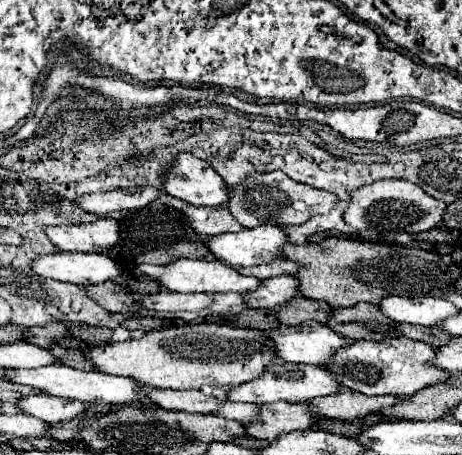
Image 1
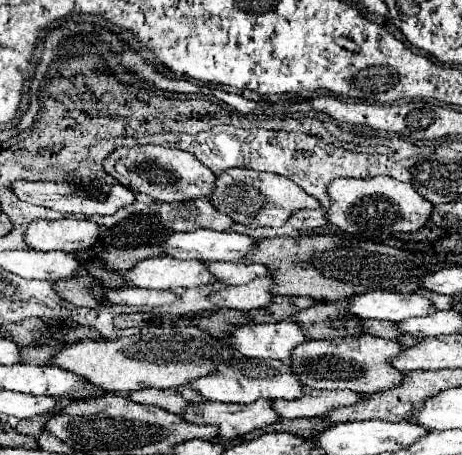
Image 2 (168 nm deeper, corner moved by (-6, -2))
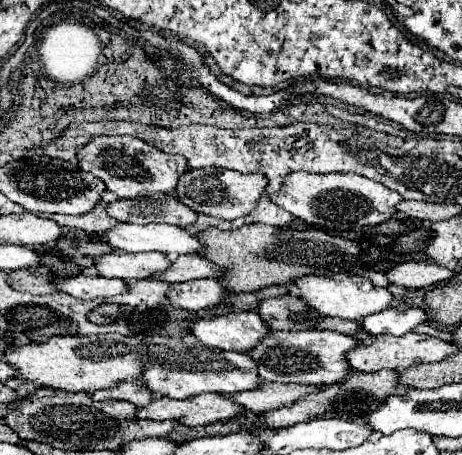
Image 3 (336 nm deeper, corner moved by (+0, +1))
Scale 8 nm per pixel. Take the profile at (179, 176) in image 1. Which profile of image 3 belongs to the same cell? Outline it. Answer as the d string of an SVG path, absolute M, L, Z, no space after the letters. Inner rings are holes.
M95 136L83 144L77 152L79 168L95 174L109 192L119 198L149 196L155 192L171 192L177 186L177 178L189 170L187 162L179 154L165 154L157 148L133 138L133 136Z

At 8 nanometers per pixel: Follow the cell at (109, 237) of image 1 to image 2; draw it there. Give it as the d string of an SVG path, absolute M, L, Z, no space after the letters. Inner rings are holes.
M59 219L33 221L25 233L25 241L37 251L81 251L91 249L99 239L101 227L95 221Z

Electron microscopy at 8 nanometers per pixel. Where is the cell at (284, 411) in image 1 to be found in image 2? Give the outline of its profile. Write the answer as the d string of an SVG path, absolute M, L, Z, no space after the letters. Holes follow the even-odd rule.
M259 399L249 405L239 403L191 403L187 411L181 415L185 421L191 423L207 423L217 425L221 431L221 437L235 439L239 435L247 435L255 429L265 429L269 425L275 425L281 421L279 413L271 409L271 401Z

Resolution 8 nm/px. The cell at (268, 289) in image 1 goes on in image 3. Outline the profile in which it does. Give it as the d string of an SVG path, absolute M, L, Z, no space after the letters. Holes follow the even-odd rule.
M213 278L173 284L167 292L167 300L171 306L191 310L191 312L215 306L225 296L227 296L225 288L221 286L219 280L213 280Z

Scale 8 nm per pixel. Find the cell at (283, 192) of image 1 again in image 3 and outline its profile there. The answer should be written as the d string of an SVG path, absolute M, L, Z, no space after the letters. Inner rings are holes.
M199 168L199 170L187 170L179 178L173 196L191 210L195 210L197 214L209 214L215 218L231 220L249 214L255 208L257 200L261 198L265 186L267 178L263 174L241 174L221 168Z

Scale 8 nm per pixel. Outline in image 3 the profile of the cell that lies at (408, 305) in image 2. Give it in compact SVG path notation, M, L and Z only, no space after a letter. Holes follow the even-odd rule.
M345 272L325 274L325 276L307 274L301 278L295 278L293 286L297 288L299 298L305 304L309 304L313 310L317 310L321 316L335 316L335 318L355 320L355 322L361 320L363 316L369 316L369 314L389 308L389 302L391 302L391 292L387 288L375 286L369 278L345 274Z

